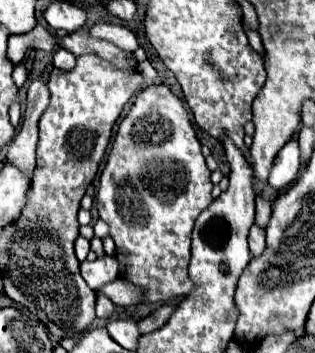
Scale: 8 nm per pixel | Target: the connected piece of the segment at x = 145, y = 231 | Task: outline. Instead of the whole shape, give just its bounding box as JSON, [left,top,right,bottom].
[96,84,212,304]

